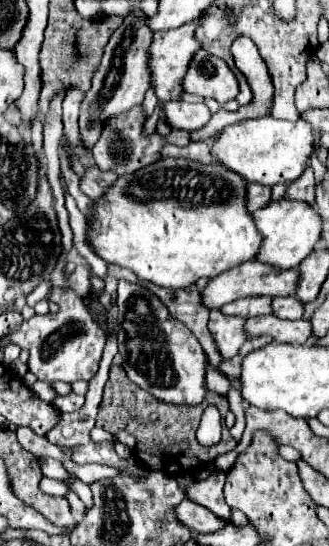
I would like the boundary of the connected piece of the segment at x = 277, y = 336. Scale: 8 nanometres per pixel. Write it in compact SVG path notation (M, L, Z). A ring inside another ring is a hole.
M275 315L251 317L245 323L245 335L247 337L269 335L277 343L303 345L311 337L311 323L303 321L303 319L299 319L299 321L287 321L287 319L279 319Z

